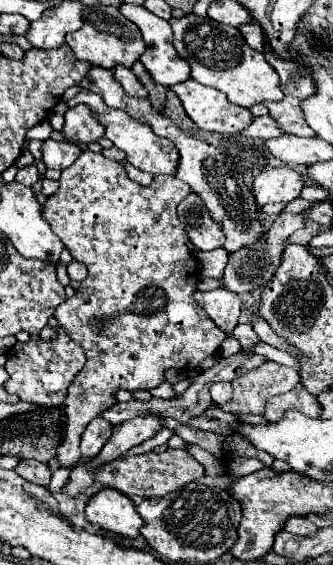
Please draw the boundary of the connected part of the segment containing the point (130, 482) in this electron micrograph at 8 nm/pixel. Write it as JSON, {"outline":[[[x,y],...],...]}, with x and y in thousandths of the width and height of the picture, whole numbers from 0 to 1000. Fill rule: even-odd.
{"outline":[[[505,793],[498,800],[450,800],[450,804],[420,804],[420,807],[378,807],[378,811],[354,811],[336,814],[330,821],[312,821],[306,828],[294,828],[294,835],[282,839],[288,853],[360,867],[366,874],[402,881],[480,881],[480,878],[505,878],[511,871],[535,867],[541,860],[601,850],[619,842],[619,832],[601,818],[589,818],[559,796],[517,796]]]}

